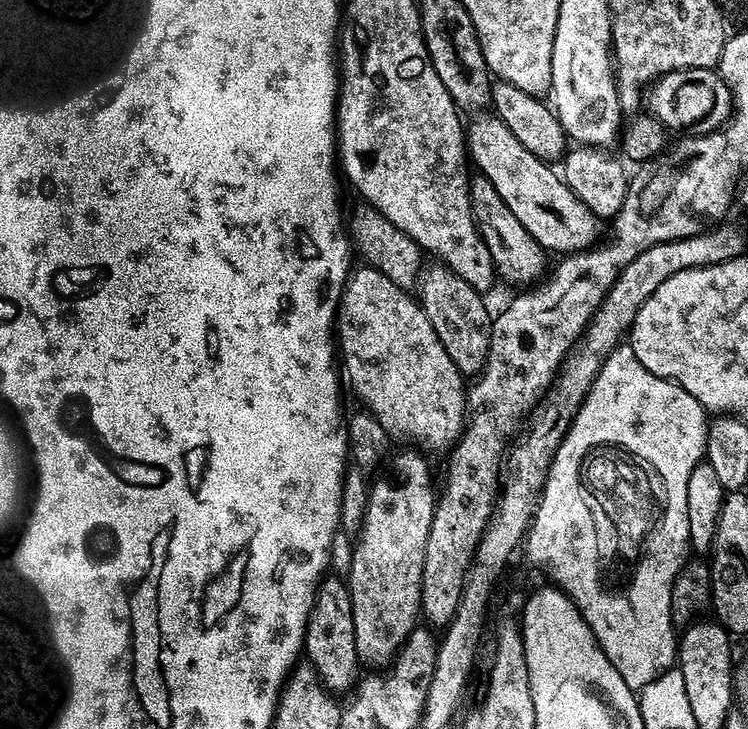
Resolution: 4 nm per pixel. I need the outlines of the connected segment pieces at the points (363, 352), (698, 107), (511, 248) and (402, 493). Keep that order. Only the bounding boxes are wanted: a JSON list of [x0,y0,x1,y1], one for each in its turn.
[[338,267,468,453],[646,68,732,134],[470,174,549,286],[346,452,438,670]]

